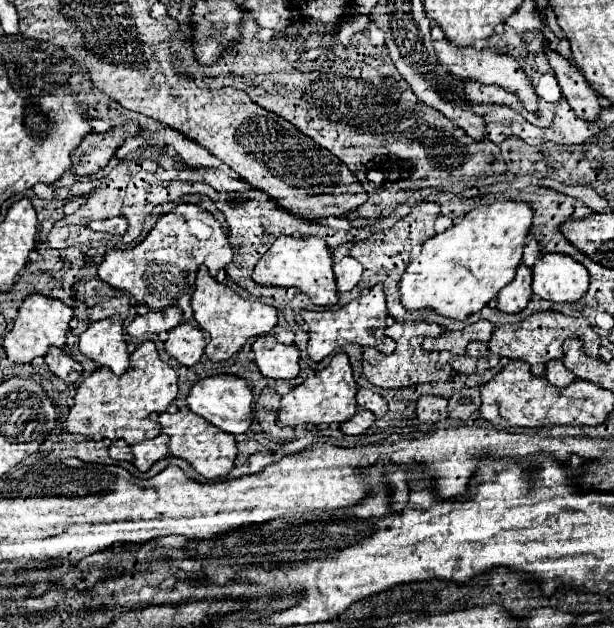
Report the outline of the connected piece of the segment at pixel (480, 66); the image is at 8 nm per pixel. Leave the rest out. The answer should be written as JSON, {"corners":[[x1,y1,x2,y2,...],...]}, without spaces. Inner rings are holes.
{"corners":[[434,26,432,28,432,42,436,46,436,52,438,52,438,58,440,58,440,64,448,66,448,70,452,70,452,74,460,76,460,78,468,78,468,80,476,80,480,84,496,84,496,86,502,86,506,92,512,92,518,96,518,100,522,102,522,106,536,114,538,112,538,96,534,92,534,86,530,84,530,80,526,78,524,70,520,68,520,64,510,56,510,54,504,54,504,52,498,52,498,50,492,50,492,48,484,48,484,50,476,50,474,46,466,46,466,48,460,48,460,46,454,46,452,42,446,40,442,28]]}

